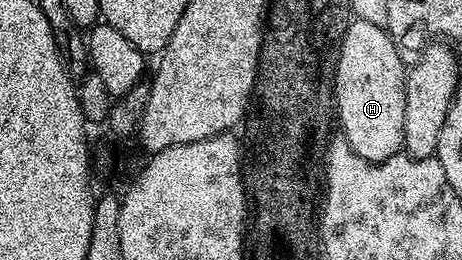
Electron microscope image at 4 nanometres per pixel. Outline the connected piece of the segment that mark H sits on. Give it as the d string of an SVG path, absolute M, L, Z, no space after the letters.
M357 25L347 35L342 53L342 67L339 70L338 95L342 109L339 110L341 130L348 144L369 162L383 162L403 149L404 140L404 92L406 91L407 63L393 40L388 40L374 26Z

